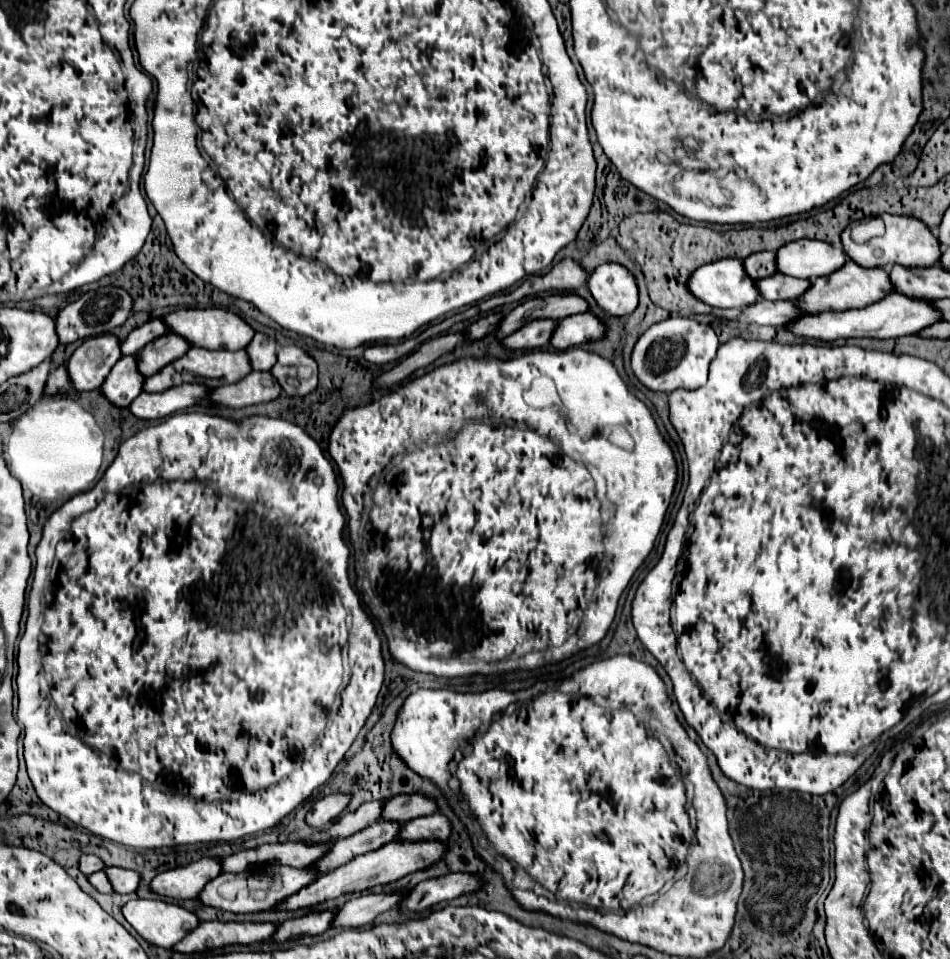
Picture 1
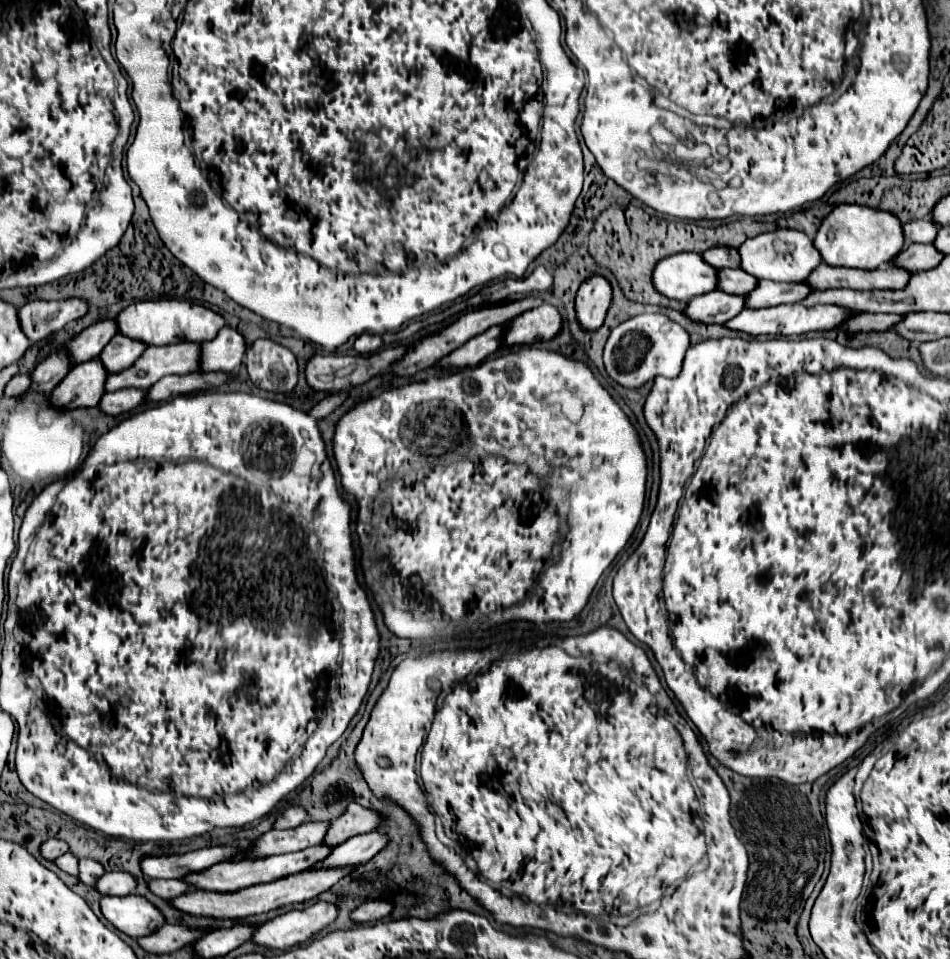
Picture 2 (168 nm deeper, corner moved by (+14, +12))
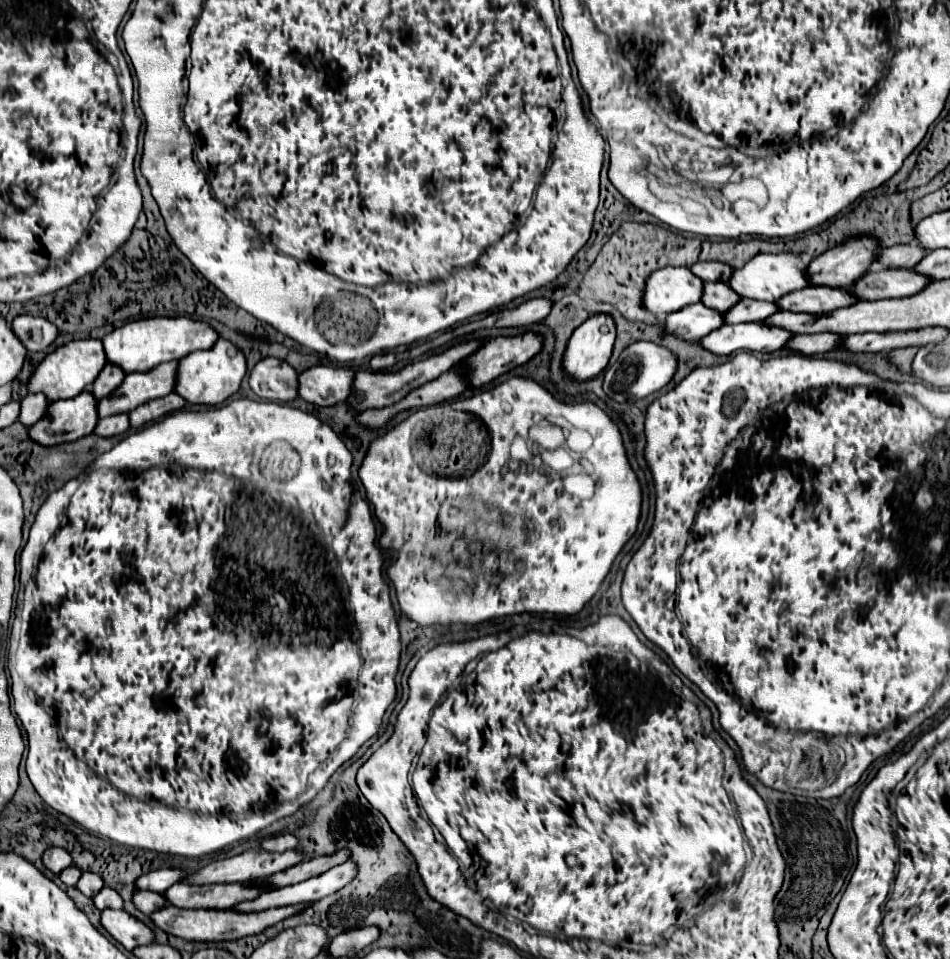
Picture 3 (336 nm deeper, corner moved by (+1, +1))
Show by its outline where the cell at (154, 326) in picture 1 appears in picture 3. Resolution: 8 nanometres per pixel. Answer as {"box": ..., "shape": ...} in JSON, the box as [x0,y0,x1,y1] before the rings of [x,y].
{"box":[28,339,106,403],"shape":[[[86,339],[86,341],[70,341],[62,347],[58,347],[56,351],[48,353],[38,367],[34,369],[34,373],[28,379],[28,393],[42,393],[46,395],[48,403],[54,403],[58,399],[72,399],[82,391],[88,391],[94,377],[98,377],[98,373],[102,371],[102,367],[106,365],[106,357],[104,357],[104,349],[102,349],[102,341],[98,339]]]}

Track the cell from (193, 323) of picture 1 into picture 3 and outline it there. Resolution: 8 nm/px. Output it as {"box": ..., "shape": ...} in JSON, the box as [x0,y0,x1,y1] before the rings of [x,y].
{"box":[102,317,218,373],"shape":[[[148,317],[126,323],[102,339],[106,363],[122,367],[124,373],[144,373],[152,367],[180,359],[198,349],[210,349],[218,335],[212,327],[202,321],[192,321],[188,317]]]}

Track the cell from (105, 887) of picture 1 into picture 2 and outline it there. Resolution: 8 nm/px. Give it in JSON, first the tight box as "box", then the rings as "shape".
{"box":[55,854,79,876],"shape":[[[65,854],[65,856],[57,858],[57,860],[55,860],[55,864],[57,864],[61,870],[65,870],[67,874],[77,876],[77,864],[79,864],[79,860],[77,860],[77,858],[73,858],[73,854]]]}

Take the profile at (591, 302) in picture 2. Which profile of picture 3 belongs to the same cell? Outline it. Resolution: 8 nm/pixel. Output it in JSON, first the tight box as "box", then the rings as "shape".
{"box":[562,315,614,383],"shape":[[[592,315],[576,327],[562,357],[562,371],[566,377],[578,383],[596,379],[608,365],[614,337],[614,321],[608,315]]]}

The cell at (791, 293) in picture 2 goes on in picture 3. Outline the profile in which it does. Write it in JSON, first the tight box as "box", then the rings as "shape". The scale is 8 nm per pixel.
{"box":[724,299,778,323],"shape":[[[740,299],[734,309],[728,309],[724,313],[726,323],[746,323],[746,321],[762,321],[776,313],[778,307],[768,301],[756,301],[756,299]]]}

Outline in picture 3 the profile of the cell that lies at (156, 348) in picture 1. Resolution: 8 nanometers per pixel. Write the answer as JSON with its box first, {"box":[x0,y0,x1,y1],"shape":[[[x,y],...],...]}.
{"box":[90,363,124,401],"shape":[[[108,363],[108,365],[100,371],[100,375],[96,377],[96,381],[94,381],[90,393],[94,393],[94,399],[100,401],[102,397],[110,395],[110,391],[114,391],[114,387],[120,385],[122,379],[124,379],[124,371],[122,371],[120,367],[114,367],[114,365]]]}

